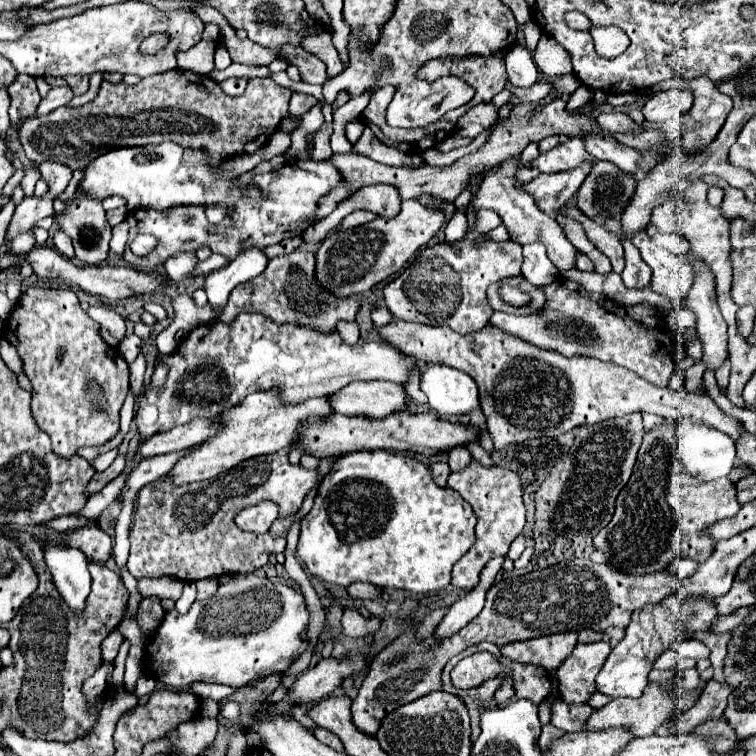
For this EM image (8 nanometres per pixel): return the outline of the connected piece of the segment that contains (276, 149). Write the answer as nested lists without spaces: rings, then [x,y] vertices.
[[[279,130],[275,131],[268,140],[264,150],[265,162],[269,162],[273,157],[283,154],[291,146],[291,138],[289,134],[285,134]]]

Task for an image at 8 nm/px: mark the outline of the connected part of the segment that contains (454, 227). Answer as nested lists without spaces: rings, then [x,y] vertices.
[[[455,212],[453,218],[449,220],[449,224],[445,226],[445,242],[457,242],[463,240],[467,232],[467,216],[461,212]]]

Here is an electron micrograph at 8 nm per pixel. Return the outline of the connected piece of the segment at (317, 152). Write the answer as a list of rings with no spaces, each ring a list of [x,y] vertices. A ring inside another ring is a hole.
[[[323,123],[320,129],[315,133],[314,146],[310,151],[311,160],[325,161],[328,160],[333,152],[330,146],[330,136],[333,133],[332,125]]]

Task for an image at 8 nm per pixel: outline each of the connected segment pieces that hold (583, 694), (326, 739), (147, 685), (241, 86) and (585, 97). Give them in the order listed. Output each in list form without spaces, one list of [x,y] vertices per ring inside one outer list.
[[[607,642],[577,644],[573,654],[557,668],[561,700],[571,704],[587,702],[595,692],[595,676],[599,674],[603,662],[607,660],[611,646]]]
[[[317,728],[317,730],[315,730],[315,738],[317,738],[319,742],[327,744],[329,748],[337,750],[337,752],[343,752],[343,744],[341,744],[341,740],[339,740],[339,738],[337,738],[333,732],[323,730],[323,728]]]
[[[141,674],[141,678],[137,680],[137,688],[135,688],[135,694],[141,698],[145,694],[151,694],[155,690],[155,680],[147,674]]]
[[[227,78],[221,82],[221,90],[229,96],[241,96],[241,92],[245,90],[247,80],[245,78]]]
[[[580,85],[570,96],[567,108],[569,108],[569,110],[575,110],[575,108],[585,106],[585,104],[591,102],[591,100],[593,100],[593,90],[587,88],[587,86]]]

